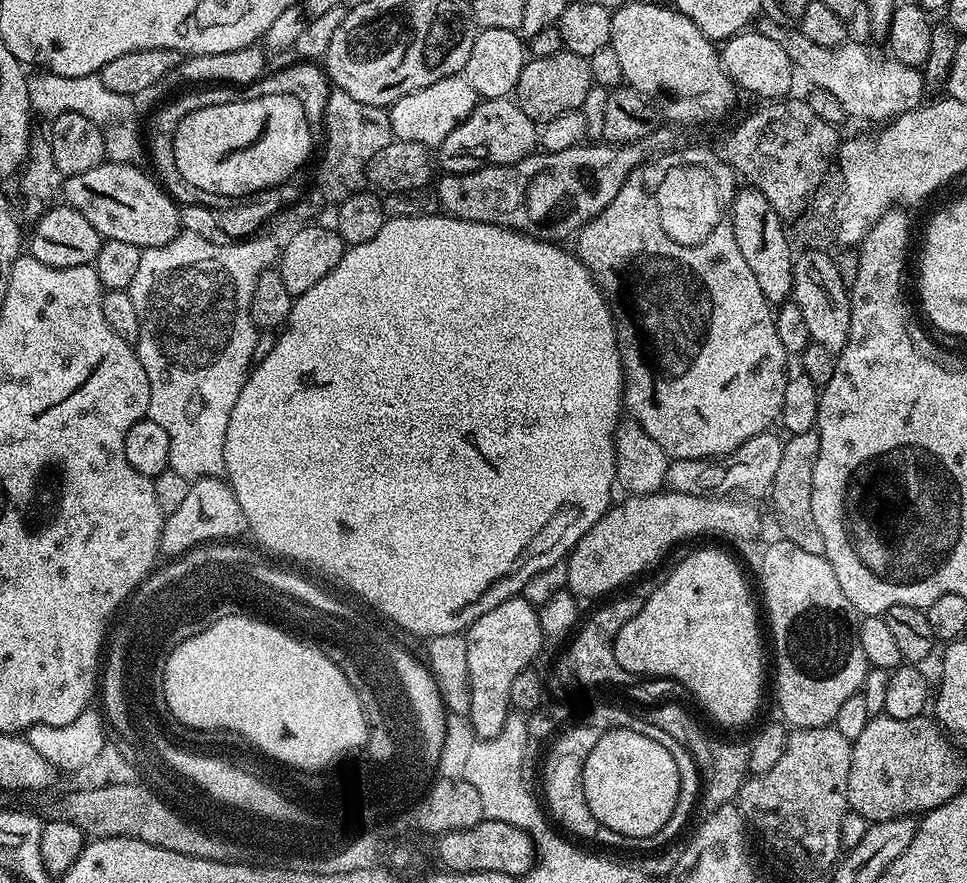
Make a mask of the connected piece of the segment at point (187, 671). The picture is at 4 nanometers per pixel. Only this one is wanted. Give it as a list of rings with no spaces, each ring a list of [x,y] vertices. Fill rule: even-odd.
[[[227,616],[218,622],[214,622],[206,630],[198,635],[191,636],[186,642],[182,642],[169,654],[164,668],[164,699],[168,703],[169,710],[176,722],[184,723],[188,728],[201,728],[208,732],[211,728],[225,728],[228,732],[237,732],[244,740],[249,740],[251,747],[257,752],[271,752],[280,760],[288,763],[303,765],[304,768],[311,765],[323,764],[325,758],[331,760],[337,753],[337,749],[348,748],[349,745],[359,743],[364,736],[364,724],[358,711],[358,700],[353,696],[351,689],[344,685],[342,676],[336,671],[334,665],[327,662],[326,658],[319,657],[316,650],[304,648],[300,642],[288,637],[281,632],[273,632],[265,624],[253,624],[251,616]]]

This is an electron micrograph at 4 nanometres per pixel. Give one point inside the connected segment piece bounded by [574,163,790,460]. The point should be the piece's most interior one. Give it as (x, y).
(705, 371)

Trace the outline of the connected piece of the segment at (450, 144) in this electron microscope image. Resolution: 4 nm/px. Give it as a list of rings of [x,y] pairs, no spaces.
[[[512,98],[480,100],[476,109],[461,124],[454,126],[440,143],[438,164],[445,173],[478,171],[488,165],[512,164],[535,153],[538,148],[538,125],[516,105]]]

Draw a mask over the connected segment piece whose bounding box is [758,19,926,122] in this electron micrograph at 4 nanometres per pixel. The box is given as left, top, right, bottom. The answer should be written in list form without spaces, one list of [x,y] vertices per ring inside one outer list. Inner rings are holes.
[[[761,19],[759,24],[758,31],[762,35],[781,44],[782,50],[792,60],[793,69],[800,76],[804,75],[812,88],[830,90],[830,94],[834,94],[834,98],[842,102],[842,110],[846,110],[853,121],[887,122],[925,103],[926,81],[920,68],[903,65],[887,55],[875,56],[862,45],[852,44],[853,42],[845,42],[838,48],[827,48],[810,42],[810,38],[806,38],[798,30],[789,30],[785,25],[776,24],[772,20]]]

